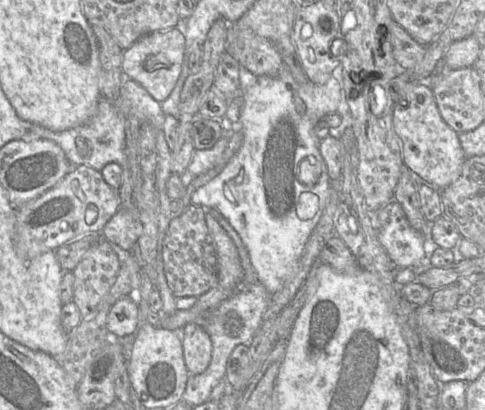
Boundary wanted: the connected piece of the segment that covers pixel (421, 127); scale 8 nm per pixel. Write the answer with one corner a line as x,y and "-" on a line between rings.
427,82
415,84
407,106
394,106
393,127
401,141
403,162
409,170
439,190
444,189
459,177
467,157
461,147
458,133
441,117

